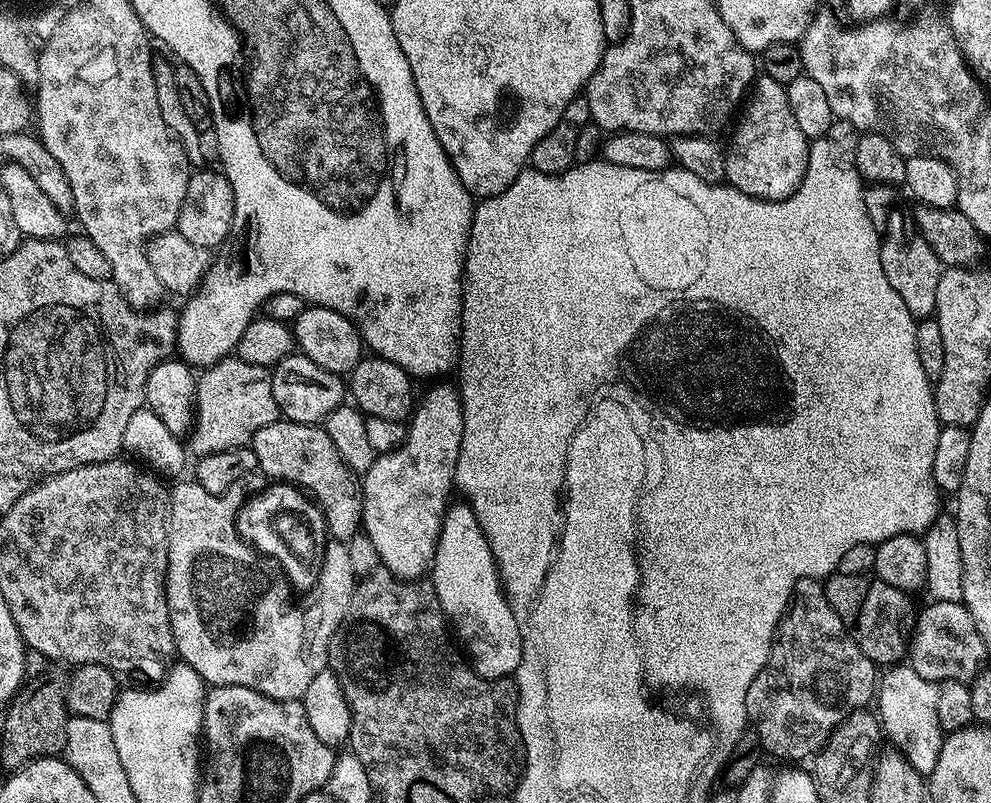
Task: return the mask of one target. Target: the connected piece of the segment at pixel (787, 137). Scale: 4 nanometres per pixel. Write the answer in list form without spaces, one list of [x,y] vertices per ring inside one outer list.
[[[763,74],[757,75],[743,112],[744,117],[741,118],[732,141],[726,144],[724,180],[732,187],[742,190],[743,196],[752,196],[758,202],[783,202],[790,194],[796,193],[796,187],[803,184],[804,171],[810,162],[810,141],[802,134],[802,130],[798,130],[798,122],[794,122],[787,87],[774,82],[774,78]]]

